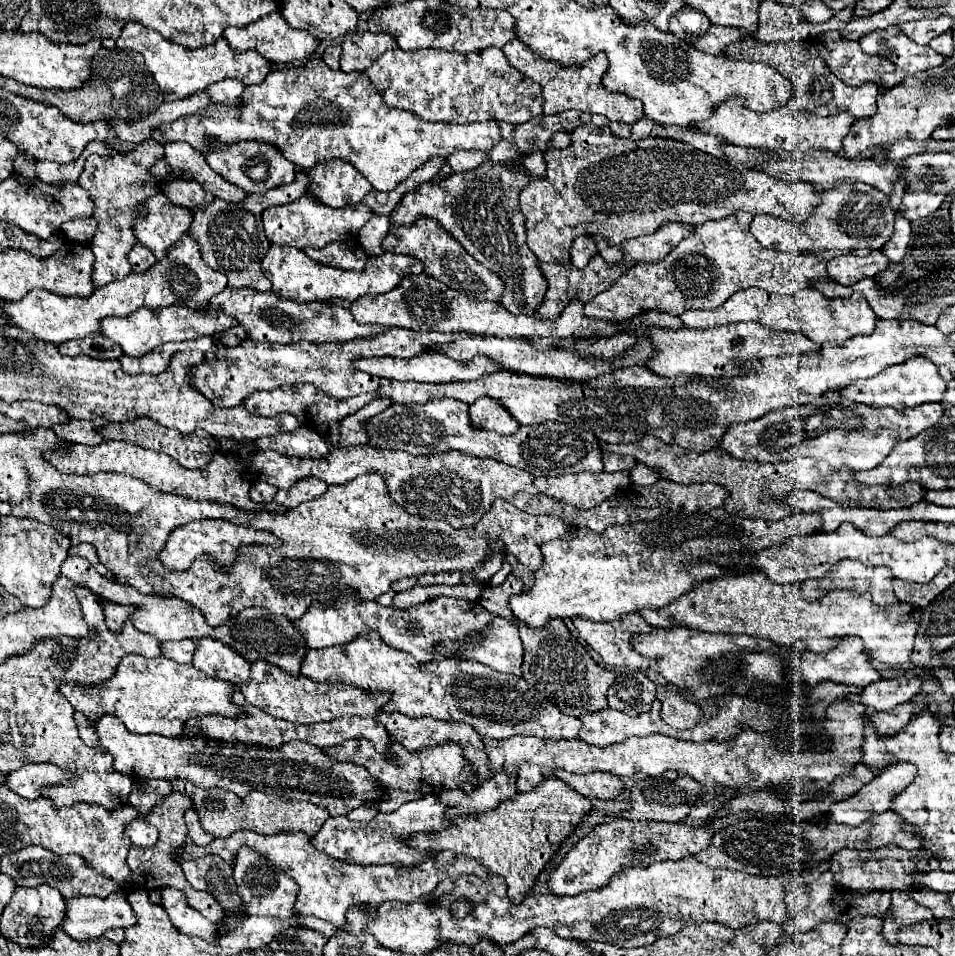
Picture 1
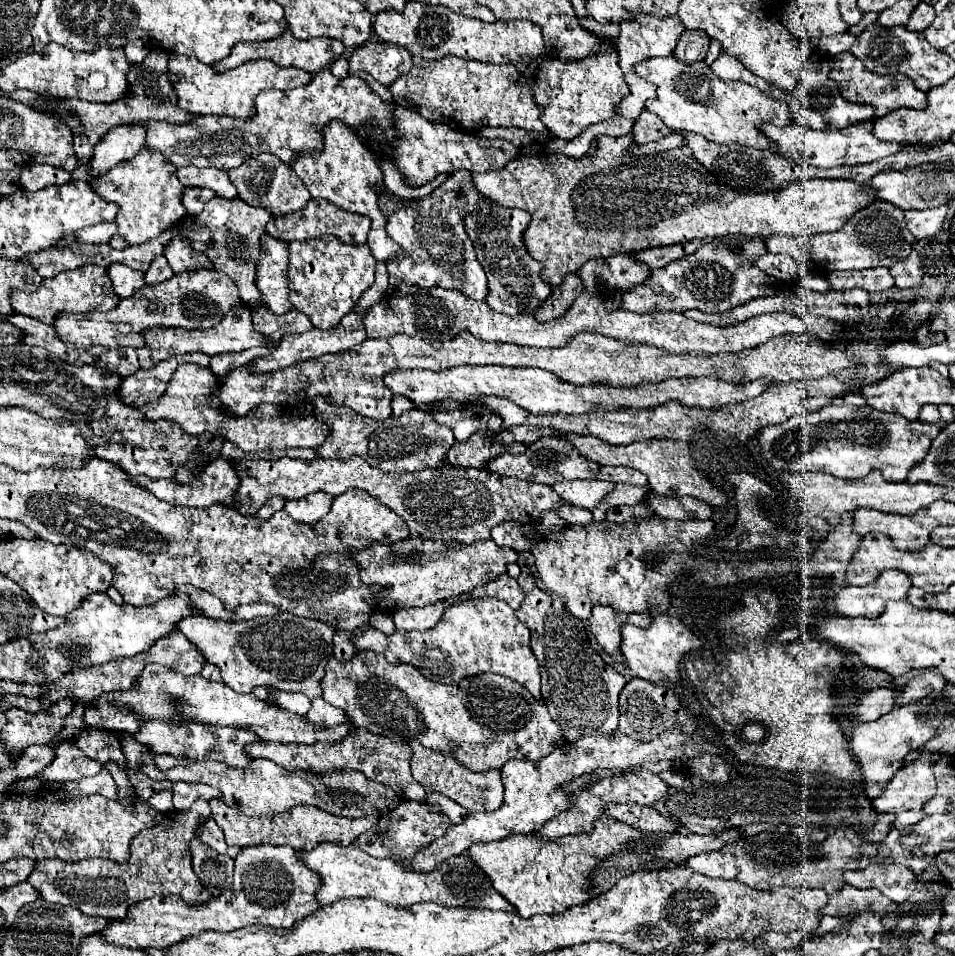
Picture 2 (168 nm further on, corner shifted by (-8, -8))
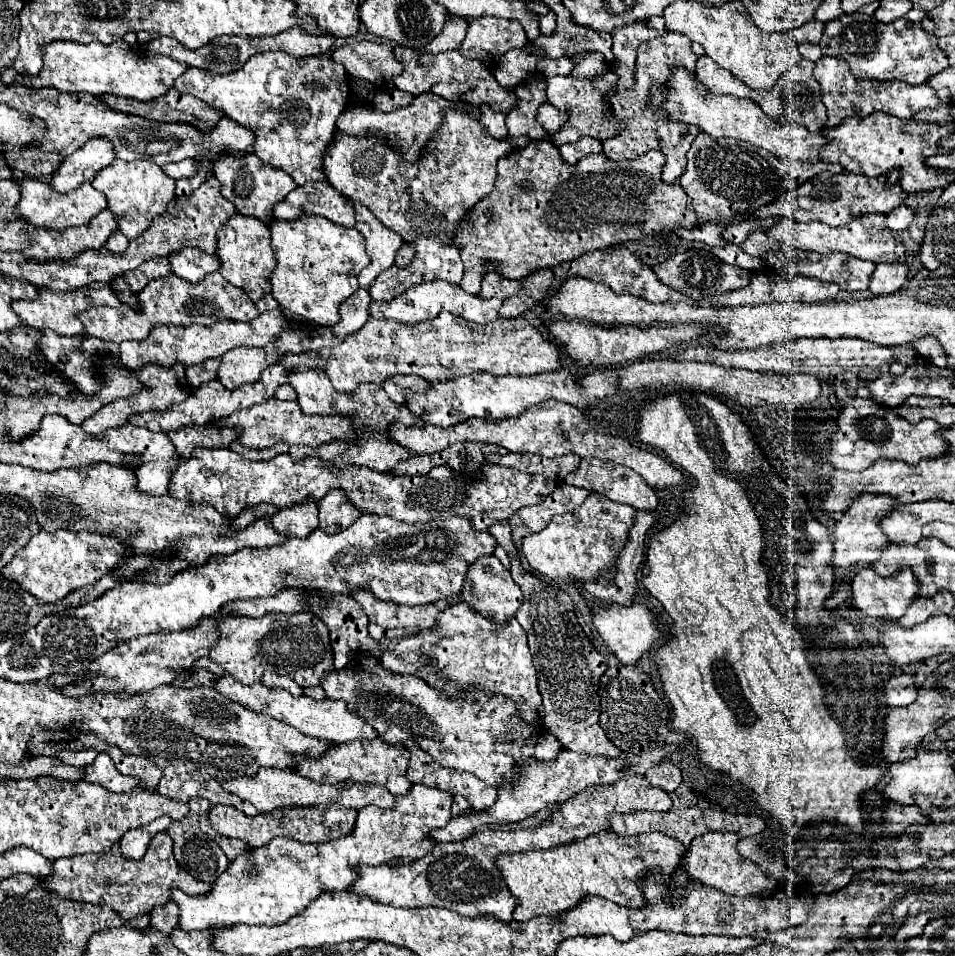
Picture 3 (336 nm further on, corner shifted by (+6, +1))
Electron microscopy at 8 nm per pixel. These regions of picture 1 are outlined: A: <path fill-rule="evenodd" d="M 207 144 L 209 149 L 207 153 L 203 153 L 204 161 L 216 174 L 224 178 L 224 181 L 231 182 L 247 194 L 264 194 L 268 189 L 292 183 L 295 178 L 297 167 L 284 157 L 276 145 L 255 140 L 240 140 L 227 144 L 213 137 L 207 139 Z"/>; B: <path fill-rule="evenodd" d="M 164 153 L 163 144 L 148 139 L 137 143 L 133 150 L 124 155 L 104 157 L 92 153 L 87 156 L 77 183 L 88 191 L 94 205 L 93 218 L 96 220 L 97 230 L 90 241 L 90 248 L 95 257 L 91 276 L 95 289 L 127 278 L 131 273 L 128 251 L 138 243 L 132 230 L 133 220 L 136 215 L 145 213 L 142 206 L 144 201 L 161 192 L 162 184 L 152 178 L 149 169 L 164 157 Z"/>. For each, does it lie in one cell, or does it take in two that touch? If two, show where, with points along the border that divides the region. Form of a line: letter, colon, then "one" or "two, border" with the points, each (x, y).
A: one
B: one

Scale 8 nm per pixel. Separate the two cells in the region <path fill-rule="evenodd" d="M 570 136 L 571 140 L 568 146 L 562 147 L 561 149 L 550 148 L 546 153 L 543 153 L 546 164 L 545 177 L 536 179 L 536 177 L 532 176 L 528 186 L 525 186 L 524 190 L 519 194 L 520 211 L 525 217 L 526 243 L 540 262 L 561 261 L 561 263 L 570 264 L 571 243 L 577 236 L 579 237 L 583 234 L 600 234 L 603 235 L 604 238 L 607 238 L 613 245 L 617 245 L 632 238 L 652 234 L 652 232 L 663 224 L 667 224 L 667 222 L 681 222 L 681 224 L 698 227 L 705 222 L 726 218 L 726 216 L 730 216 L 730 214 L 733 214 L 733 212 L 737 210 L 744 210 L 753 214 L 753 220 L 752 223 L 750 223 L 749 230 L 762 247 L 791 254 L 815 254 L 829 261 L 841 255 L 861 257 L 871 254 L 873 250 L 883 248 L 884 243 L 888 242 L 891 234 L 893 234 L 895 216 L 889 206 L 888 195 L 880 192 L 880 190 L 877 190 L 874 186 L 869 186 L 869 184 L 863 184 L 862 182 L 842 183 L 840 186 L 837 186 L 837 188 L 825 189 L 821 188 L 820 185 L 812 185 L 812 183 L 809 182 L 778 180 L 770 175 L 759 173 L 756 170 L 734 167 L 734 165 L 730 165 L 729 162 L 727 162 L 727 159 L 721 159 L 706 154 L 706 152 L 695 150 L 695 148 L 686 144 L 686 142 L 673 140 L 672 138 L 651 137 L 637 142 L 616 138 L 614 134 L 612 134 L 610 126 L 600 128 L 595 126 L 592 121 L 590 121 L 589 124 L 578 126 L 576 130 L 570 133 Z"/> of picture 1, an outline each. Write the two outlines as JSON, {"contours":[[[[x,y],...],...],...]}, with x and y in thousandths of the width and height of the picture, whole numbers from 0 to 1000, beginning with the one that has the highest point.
{"contours":[[[[618,127],[617,130],[605,132],[603,136],[600,136],[597,139],[597,142],[598,146],[595,150],[595,153],[588,154],[587,156],[576,155],[572,160],[569,160],[572,172],[571,185],[561,187],[561,185],[557,184],[553,195],[550,195],[549,199],[543,203],[545,221],[550,227],[551,254],[559,267],[563,269],[565,274],[587,273],[587,275],[597,276],[598,254],[602,249],[604,249],[604,247],[606,248],[610,245],[628,245],[631,246],[632,249],[636,249],[636,251],[642,256],[646,256],[662,249],[683,245],[683,243],[688,241],[688,238],[694,234],[698,234],[698,232],[713,232],[713,234],[731,237],[738,232],[760,228],[760,226],[764,226],[764,224],[768,224],[768,222],[771,222],[772,220],[783,221],[788,225],[801,223],[810,226],[812,228],[820,228],[820,230],[825,230],[825,232],[835,234],[840,233],[843,229],[847,228],[847,224],[849,224],[853,215],[858,213],[858,206],[853,204],[853,194],[850,194],[850,191],[815,188],[806,183],[795,181],[792,178],[781,178],[769,175],[769,173],[764,173],[763,169],[761,169],[761,166],[755,166],[739,161],[739,159],[728,157],[728,155],[718,151],[718,149],[705,146],[704,144],[682,143],[664,149],[652,144],[645,144],[643,143],[643,140],[641,140],[639,132],[628,134],[623,132],[620,127]]],[[[894,190],[882,191],[873,198],[864,198],[860,197],[859,194],[853,194],[853,204],[858,206],[858,213],[847,224],[847,228],[840,233],[832,234],[825,232],[825,230],[820,230],[820,228],[812,228],[801,223],[795,223],[788,225],[784,238],[785,243],[800,259],[828,266],[853,266],[868,273],[881,267],[902,269],[912,266],[914,262],[925,259],[926,254],[930,253],[933,245],[935,245],[937,226],[931,215],[930,204],[921,201],[915,195],[910,195],[910,192],[904,192],[903,190]]]]}

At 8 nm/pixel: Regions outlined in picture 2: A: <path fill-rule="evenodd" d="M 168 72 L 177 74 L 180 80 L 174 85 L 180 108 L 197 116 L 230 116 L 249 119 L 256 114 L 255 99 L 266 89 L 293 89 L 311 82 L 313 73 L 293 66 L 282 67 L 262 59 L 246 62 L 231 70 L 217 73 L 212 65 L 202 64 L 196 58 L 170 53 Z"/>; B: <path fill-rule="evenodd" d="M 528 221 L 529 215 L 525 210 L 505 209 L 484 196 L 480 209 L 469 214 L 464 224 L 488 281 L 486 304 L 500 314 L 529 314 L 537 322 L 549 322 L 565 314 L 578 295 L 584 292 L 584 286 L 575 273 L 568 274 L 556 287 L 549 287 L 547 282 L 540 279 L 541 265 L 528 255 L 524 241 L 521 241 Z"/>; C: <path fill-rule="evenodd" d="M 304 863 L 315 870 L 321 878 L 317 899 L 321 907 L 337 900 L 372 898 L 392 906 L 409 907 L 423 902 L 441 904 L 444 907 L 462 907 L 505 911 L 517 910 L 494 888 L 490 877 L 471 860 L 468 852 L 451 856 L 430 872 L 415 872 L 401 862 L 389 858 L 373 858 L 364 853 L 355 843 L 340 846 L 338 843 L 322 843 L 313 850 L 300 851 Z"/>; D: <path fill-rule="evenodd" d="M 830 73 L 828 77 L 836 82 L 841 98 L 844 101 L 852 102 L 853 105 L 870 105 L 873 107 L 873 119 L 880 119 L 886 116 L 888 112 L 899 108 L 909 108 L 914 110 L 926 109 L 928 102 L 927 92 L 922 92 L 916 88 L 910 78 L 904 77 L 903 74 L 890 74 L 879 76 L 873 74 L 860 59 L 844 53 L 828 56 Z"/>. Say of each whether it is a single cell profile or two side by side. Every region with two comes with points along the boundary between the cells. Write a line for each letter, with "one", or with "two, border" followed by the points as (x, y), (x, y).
A: one
B: two, border (551, 287), (549, 295), (539, 304), (533, 314)
C: one
D: one

